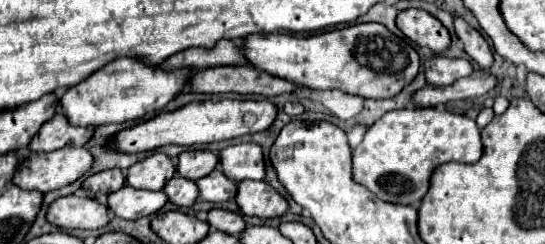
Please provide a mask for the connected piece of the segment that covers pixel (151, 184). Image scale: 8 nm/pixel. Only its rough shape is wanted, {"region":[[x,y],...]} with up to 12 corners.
{"region":[[154,153],[132,165],[126,183],[160,191],[176,173],[176,163]]}

